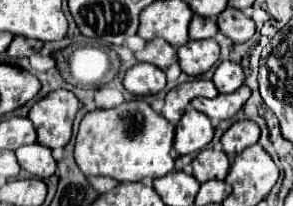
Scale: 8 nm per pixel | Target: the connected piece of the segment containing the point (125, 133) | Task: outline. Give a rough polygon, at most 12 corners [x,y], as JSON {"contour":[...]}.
{"contour":[[143,98],[81,120],[75,162],[119,182],[173,170],[175,128]]}

